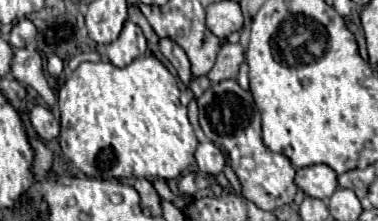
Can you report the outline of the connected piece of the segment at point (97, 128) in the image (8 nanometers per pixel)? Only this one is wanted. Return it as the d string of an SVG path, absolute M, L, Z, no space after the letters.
M153 54L137 58L125 68L117 68L111 62L81 62L59 88L61 150L77 170L91 178L179 178L195 162L193 152L197 148L187 108L179 102L180 93L177 78Z

